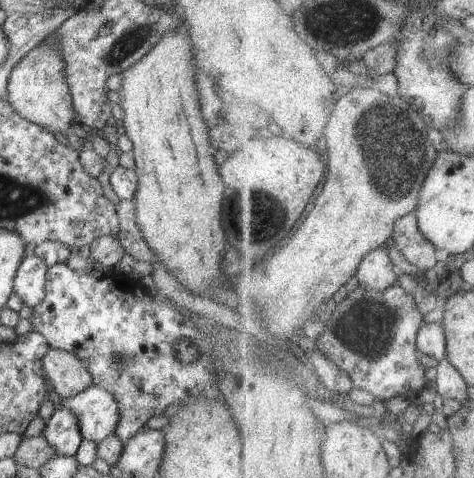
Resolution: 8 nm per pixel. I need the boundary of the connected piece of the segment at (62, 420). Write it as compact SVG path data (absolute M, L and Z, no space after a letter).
M56 408L41 435L58 455L64 457L74 457L83 441L78 420L67 409Z

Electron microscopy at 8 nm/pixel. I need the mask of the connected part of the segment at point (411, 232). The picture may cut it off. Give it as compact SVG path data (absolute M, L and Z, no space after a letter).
M416 211L407 214L397 222L397 230L391 245L396 245L403 256L419 267L421 272L433 269L439 263L436 254L439 248L426 238Z

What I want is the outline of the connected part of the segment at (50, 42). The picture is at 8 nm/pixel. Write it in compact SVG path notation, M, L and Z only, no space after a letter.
M54 30L54 32L46 34L46 38L44 38L38 46L32 48L32 50L14 66L9 77L6 101L28 122L37 124L49 130L52 134L62 132L65 136L74 140L72 124L77 122L77 120L75 110L73 109L73 100L65 79L65 68L66 62L62 60L62 54L60 54L60 40L56 38L56 30Z

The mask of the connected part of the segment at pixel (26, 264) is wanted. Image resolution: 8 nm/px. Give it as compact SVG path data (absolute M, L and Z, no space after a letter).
M30 249L18 267L13 283L15 293L25 306L34 309L46 298L46 276L48 266Z

